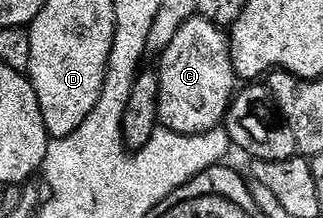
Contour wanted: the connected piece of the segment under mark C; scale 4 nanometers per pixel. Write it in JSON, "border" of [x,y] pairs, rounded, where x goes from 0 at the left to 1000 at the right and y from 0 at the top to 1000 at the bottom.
{"border":[[[604,83],[570,101],[557,138],[545,138],[545,174],[517,211],[511,239],[498,243],[502,298],[483,312],[489,335],[489,546],[498,583],[529,587],[529,610],[554,624],[613,624],[625,606],[650,606],[678,583],[697,555],[700,505],[712,463],[731,436],[731,353],[724,312],[712,298],[712,206],[669,188],[693,165],[690,133],[650,92]]]}

